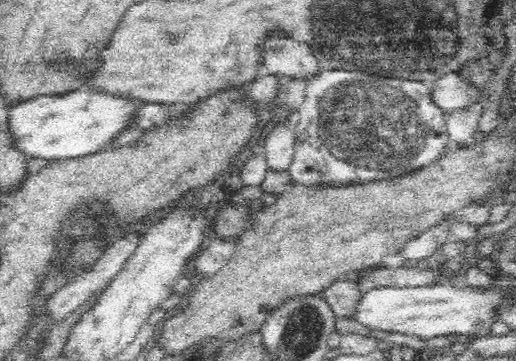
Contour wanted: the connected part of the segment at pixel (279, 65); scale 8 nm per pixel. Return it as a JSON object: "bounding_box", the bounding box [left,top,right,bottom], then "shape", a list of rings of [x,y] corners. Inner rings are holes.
{"bounding_box":[265,39,321,80],"shape":[[[275,39],[265,47],[267,51],[266,67],[277,78],[304,80],[315,77],[321,66],[314,49],[309,43],[293,41],[293,39]]]}

